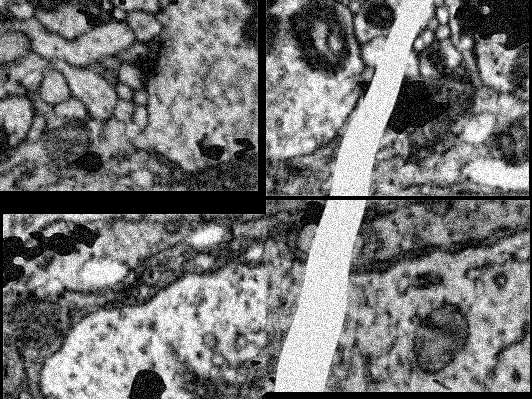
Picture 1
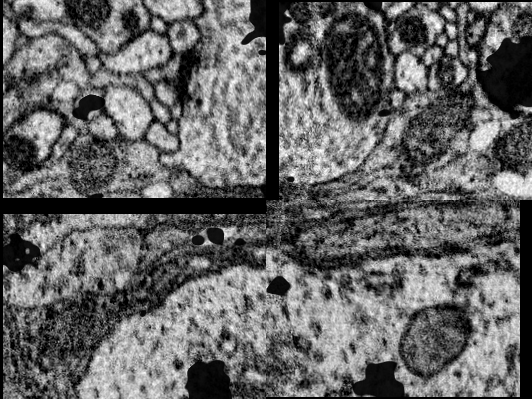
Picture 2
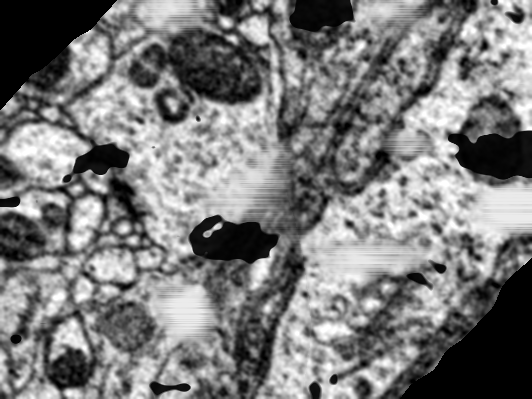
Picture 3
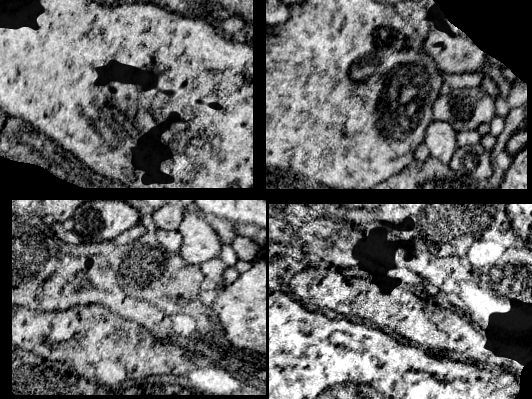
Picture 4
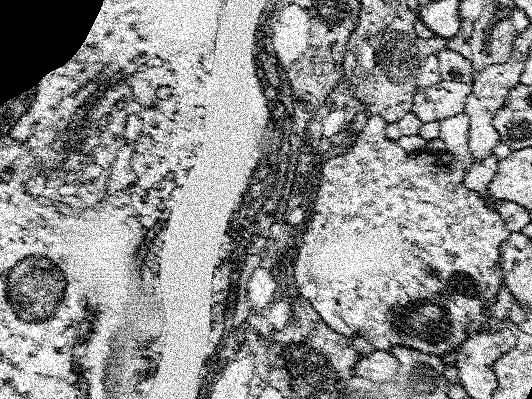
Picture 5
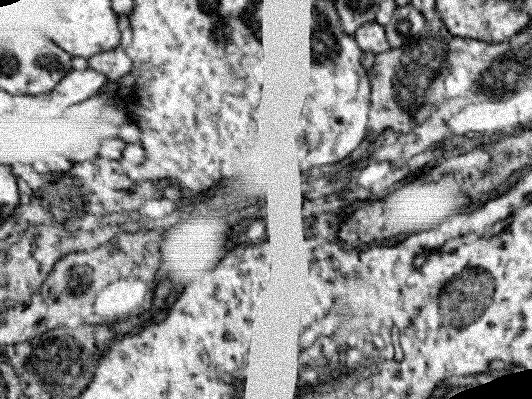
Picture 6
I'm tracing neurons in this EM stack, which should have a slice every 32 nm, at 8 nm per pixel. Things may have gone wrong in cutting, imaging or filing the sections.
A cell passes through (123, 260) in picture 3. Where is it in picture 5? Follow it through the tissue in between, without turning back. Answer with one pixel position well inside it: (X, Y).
(446, 99)

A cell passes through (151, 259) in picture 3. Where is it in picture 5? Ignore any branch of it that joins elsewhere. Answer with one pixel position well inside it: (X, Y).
(409, 125)

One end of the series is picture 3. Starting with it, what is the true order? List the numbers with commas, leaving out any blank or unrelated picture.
3, 2, 4, 1, 6, 5

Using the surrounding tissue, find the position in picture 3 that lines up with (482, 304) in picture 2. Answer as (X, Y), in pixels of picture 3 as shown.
(495, 85)

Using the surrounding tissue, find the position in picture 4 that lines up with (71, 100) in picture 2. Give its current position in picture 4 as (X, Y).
(156, 210)

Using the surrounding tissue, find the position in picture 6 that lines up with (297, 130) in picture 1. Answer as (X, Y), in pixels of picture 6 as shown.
(326, 142)

